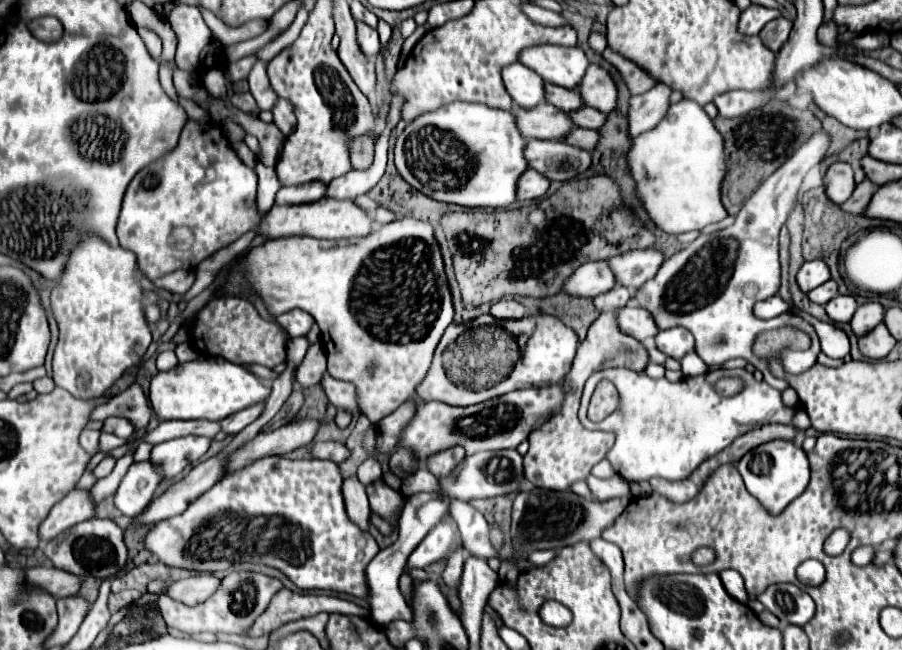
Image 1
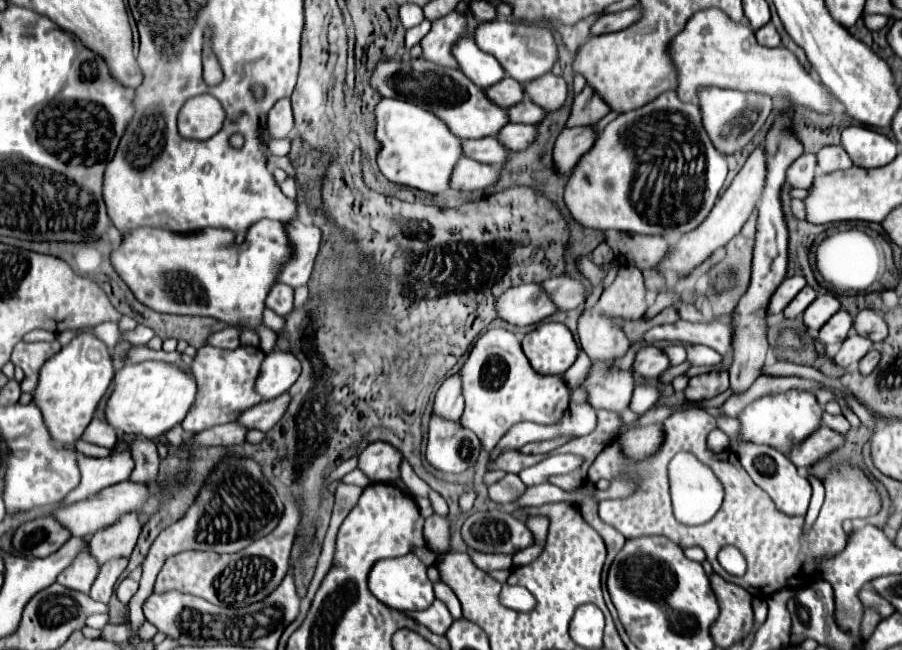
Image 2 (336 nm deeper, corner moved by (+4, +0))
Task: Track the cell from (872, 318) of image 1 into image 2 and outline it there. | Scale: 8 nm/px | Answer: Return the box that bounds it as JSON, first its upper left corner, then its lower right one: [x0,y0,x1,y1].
[818,310,852,344]

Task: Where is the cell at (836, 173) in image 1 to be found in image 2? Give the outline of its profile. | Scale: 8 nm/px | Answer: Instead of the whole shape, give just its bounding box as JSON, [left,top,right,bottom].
[788,154,816,188]

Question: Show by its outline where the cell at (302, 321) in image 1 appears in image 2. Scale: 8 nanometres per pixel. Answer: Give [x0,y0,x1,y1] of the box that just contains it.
[266,282,294,316]

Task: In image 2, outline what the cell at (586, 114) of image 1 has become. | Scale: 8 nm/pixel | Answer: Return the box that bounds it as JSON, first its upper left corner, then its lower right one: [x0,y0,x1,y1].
[508,98,546,124]

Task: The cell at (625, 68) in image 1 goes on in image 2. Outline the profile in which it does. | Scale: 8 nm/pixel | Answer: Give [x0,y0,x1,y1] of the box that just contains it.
[566,86,610,128]

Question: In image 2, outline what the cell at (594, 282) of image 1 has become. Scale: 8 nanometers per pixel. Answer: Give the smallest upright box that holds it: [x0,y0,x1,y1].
[496,284,554,328]

